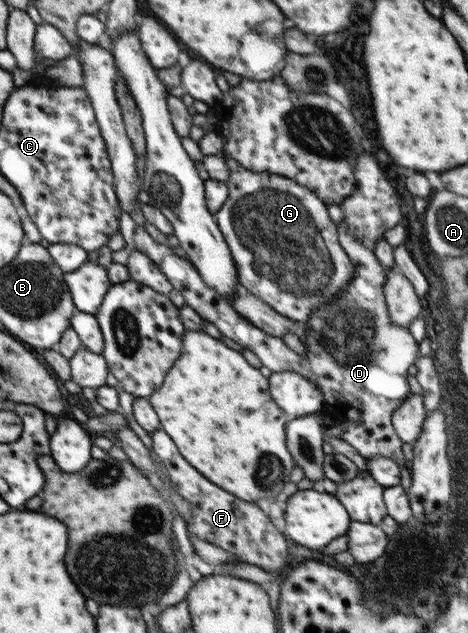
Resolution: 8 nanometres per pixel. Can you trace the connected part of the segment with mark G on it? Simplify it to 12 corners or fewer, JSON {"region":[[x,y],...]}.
{"region":[[224,158],[239,285],[305,325],[353,262],[309,188]]}

